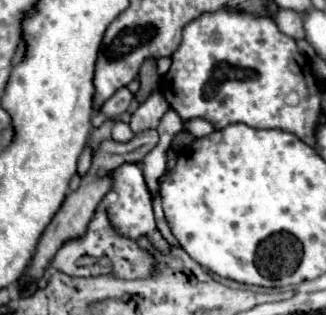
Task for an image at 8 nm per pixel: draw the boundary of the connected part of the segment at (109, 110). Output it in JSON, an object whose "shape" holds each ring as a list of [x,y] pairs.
{"shape":[[[120,88],[104,106],[98,114],[92,116],[92,126],[98,128],[106,118],[118,118],[122,112],[126,112],[130,100],[134,98],[134,94],[128,88]]]}

